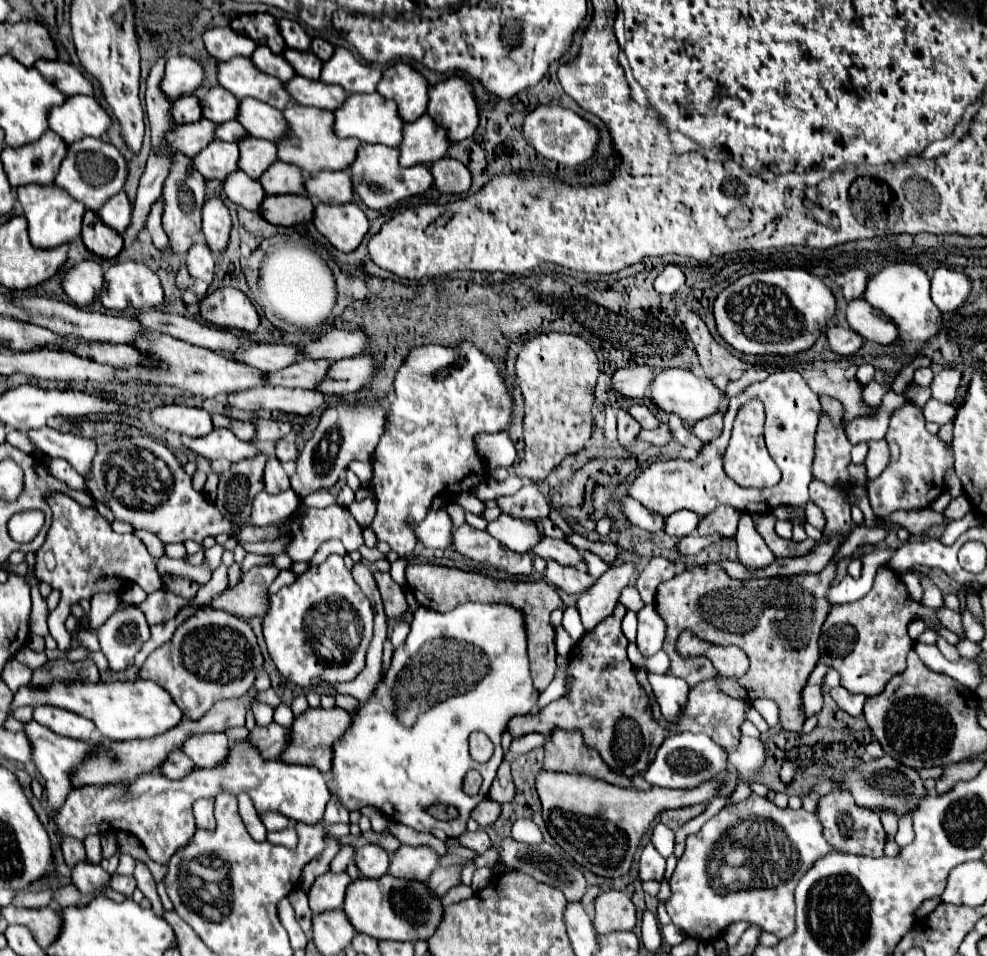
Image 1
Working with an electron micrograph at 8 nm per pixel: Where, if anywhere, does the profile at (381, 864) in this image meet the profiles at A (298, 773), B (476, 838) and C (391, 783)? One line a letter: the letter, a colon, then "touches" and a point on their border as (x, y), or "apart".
A: apart
B: apart
C: apart

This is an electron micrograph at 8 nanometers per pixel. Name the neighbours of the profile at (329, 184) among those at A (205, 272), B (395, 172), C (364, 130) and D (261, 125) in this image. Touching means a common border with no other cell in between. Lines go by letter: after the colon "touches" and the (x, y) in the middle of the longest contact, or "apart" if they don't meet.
A: apart
B: touches (352, 182)
C: apart
D: apart

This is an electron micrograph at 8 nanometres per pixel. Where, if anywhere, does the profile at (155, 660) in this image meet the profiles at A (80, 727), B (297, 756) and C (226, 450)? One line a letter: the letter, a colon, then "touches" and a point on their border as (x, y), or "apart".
A: apart
B: apart
C: apart

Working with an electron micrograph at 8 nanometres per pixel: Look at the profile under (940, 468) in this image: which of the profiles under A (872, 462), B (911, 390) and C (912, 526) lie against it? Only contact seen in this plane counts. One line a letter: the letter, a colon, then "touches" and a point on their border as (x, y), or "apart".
A: touches (886, 463)
B: touches (915, 404)
C: touches (902, 510)

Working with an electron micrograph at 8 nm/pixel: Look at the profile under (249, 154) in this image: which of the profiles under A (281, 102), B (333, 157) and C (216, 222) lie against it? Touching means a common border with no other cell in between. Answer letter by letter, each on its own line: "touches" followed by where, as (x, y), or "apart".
A: apart
B: touches (276, 150)
C: apart

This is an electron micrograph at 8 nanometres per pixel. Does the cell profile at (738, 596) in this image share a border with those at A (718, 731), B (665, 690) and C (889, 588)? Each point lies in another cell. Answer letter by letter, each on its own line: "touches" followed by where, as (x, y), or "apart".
A: touches (697, 684)
B: touches (680, 678)
C: touches (819, 634)

